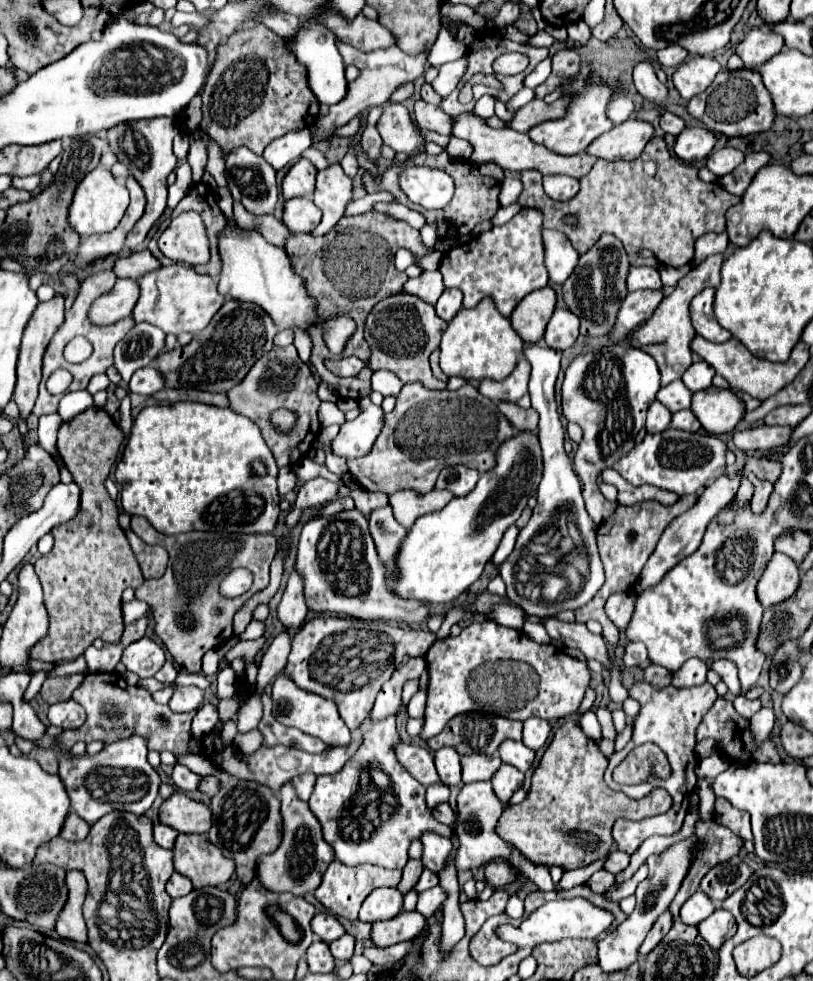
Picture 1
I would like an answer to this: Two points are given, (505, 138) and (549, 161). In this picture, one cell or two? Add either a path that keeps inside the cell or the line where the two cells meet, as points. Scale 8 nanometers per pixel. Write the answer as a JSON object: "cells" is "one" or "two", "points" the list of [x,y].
{"cells":"one","points":[[503,140]]}

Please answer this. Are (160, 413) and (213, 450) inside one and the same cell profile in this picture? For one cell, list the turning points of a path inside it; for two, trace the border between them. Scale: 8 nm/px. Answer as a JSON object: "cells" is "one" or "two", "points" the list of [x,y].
{"cells":"one","points":[[202,423],[216,430]]}

